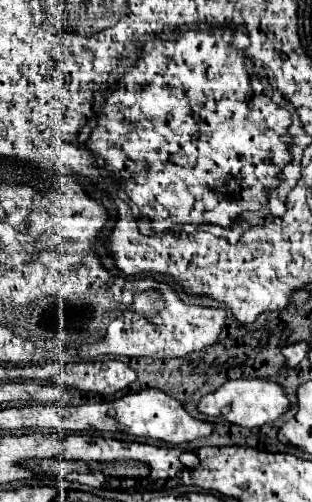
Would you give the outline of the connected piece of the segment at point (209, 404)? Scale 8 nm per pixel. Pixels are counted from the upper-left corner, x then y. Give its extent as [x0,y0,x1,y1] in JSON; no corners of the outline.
[199,378,289,428]

